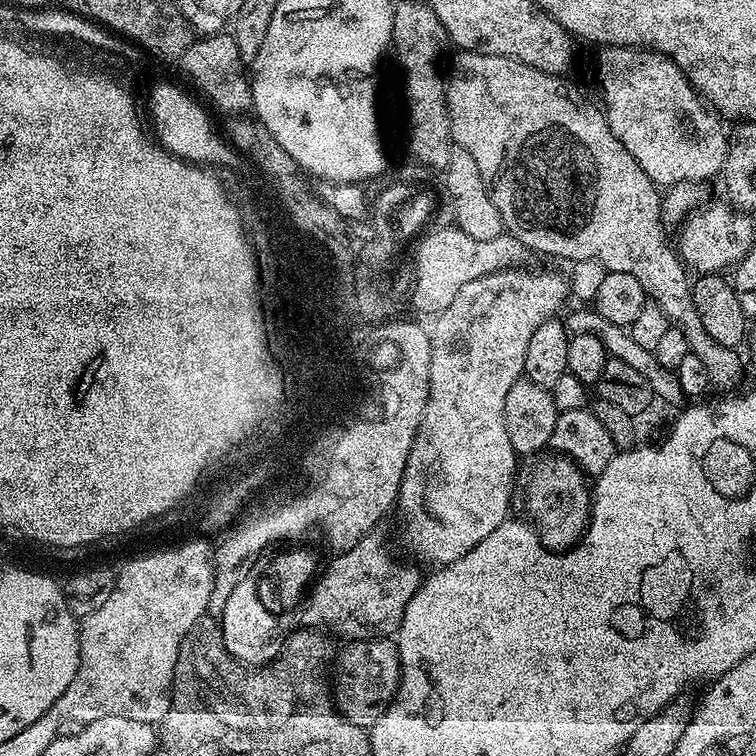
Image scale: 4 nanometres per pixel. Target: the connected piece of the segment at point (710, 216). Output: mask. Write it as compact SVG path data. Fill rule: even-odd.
M728 202L724 204L705 203L699 210L691 213L679 225L680 231L680 248L678 244L678 255L689 269L697 268L695 271L700 274L716 274L729 264L735 265L746 253L749 248L753 247L754 240L752 240L752 220L747 211L734 210L733 205Z

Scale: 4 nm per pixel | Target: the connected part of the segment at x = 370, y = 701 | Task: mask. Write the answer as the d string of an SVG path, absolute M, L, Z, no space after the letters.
M388 638L360 639L341 654L340 661L339 656L335 661L334 704L347 720L354 722L354 726L371 730L400 691L400 650Z

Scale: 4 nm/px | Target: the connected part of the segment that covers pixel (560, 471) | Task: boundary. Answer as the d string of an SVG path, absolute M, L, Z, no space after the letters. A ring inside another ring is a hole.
M559 454L541 455L536 462L529 470L528 477L522 480L524 508L529 516L527 519L539 534L544 547L567 550L580 543L588 527L594 499L589 477L573 460Z

